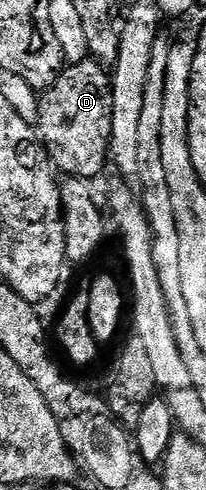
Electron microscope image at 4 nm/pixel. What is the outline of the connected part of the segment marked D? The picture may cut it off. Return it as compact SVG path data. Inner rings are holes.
M90 57L64 66L54 85L40 94L37 130L52 164L64 176L91 181L94 175L101 174L111 154L111 76L108 68Z

